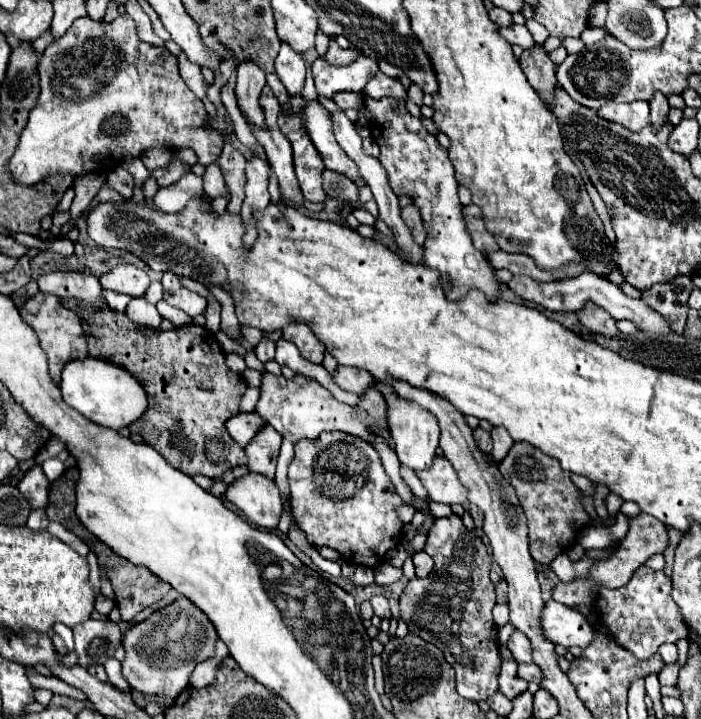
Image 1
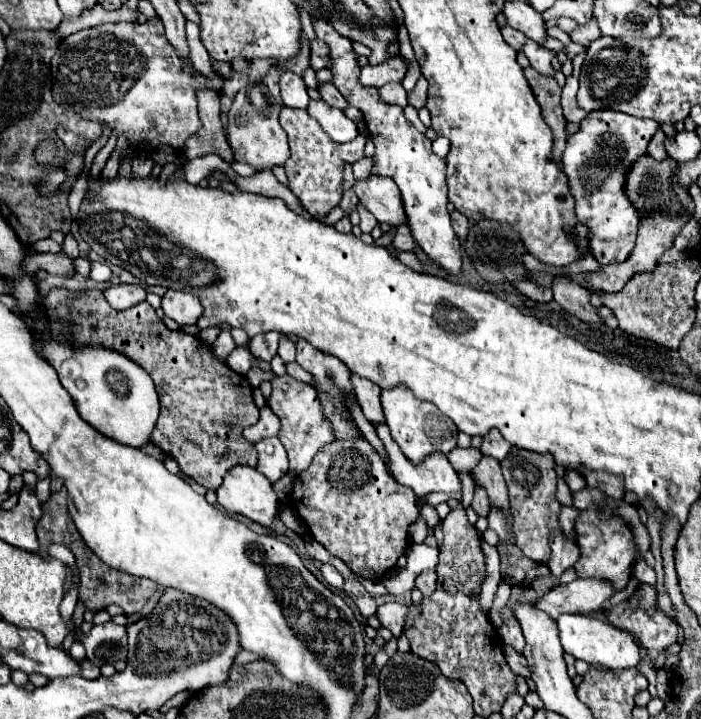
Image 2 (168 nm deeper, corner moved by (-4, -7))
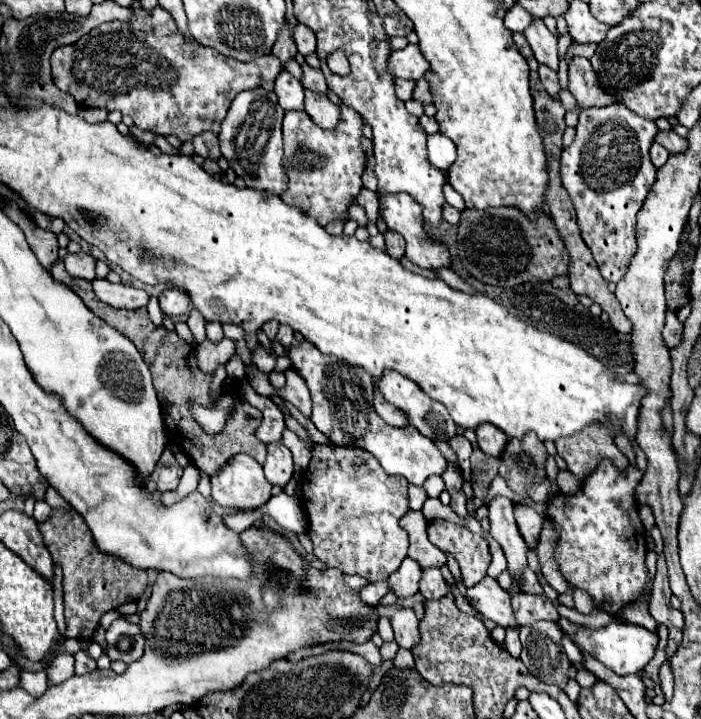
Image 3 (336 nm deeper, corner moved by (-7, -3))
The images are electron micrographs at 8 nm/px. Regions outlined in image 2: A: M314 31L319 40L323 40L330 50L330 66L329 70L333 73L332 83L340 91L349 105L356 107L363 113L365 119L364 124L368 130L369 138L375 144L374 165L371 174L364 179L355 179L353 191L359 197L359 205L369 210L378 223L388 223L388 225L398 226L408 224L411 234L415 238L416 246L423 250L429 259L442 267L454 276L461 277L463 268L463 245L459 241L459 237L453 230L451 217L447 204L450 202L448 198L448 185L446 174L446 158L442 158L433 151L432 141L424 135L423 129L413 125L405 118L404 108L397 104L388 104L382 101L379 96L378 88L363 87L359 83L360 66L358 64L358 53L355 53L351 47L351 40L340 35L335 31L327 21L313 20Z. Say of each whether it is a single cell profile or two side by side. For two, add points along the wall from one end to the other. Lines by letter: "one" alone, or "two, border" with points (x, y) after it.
A: two, border (371, 172), (388, 176), (396, 185), (400, 193), (406, 223)

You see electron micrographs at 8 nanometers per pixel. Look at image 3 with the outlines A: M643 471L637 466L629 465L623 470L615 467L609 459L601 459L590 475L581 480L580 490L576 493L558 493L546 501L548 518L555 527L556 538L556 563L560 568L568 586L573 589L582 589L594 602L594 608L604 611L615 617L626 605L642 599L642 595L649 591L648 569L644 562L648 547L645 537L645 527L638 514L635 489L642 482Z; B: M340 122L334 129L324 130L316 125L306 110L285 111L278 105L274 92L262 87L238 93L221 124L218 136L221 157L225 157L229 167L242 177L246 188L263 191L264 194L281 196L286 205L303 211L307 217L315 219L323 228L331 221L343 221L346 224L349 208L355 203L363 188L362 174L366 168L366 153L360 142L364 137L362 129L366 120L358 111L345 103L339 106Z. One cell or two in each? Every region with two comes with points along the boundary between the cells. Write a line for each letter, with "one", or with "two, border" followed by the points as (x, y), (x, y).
A: one
B: two, border (284, 115), (281, 123), (282, 165), (287, 186), (281, 196)

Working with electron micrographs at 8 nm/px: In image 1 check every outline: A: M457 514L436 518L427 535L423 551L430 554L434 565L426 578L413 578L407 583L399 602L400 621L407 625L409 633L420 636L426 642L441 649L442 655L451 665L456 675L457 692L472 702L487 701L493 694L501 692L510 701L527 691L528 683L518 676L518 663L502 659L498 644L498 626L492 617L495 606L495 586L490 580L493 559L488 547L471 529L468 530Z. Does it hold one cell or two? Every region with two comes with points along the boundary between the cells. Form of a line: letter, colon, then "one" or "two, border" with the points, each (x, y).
A: two, border (502, 659), (497, 677), (498, 691)

